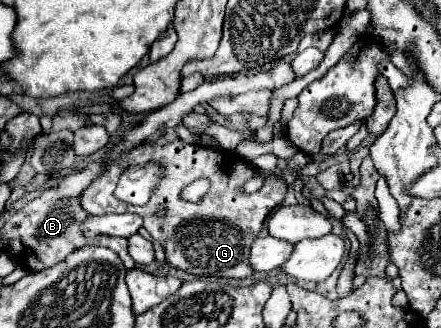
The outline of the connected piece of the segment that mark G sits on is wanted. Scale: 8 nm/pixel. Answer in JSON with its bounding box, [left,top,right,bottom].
[81,139,287,279]

